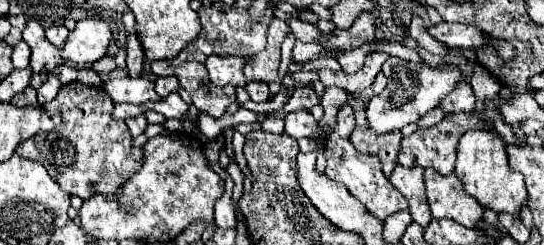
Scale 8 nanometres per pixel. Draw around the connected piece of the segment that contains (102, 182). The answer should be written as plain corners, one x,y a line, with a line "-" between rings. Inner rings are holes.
79,81
63,85
59,95
43,105
43,111
59,115
61,127
55,127
53,133
37,133
27,139
17,147
17,155
45,165
49,175
69,195
77,195
83,201
97,193
113,195
141,167
143,151
133,147
125,123
111,117
113,99
101,87
89,87

